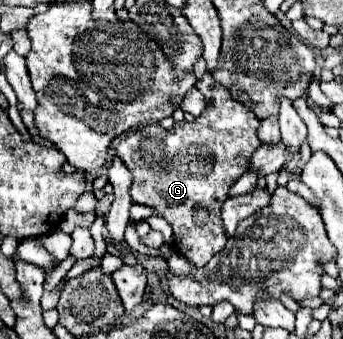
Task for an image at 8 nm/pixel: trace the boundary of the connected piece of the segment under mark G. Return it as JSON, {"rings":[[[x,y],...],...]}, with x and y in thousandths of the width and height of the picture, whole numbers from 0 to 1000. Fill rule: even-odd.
{"rings":[[[609,212],[586,236],[574,236],[569,260],[592,271],[603,295],[603,313],[586,342],[574,342],[563,360],[545,360],[545,354],[516,360],[499,383],[481,383],[464,366],[434,366],[405,383],[382,383],[376,395],[359,395],[347,407],[341,460],[359,472],[359,484],[376,496],[382,513],[429,513],[429,537],[394,531],[382,543],[376,572],[388,596],[434,608],[464,637],[475,637],[504,673],[510,743],[539,755],[574,791],[586,791],[609,773],[621,749],[656,732],[662,696],[644,655],[644,608],[668,584],[668,560],[679,555],[679,543],[720,501],[738,448],[761,437],[761,419],[749,407],[755,354],[743,348],[743,336],[726,336],[726,324],[714,324],[703,301],[679,295],[673,277],[656,265],[656,254],[627,242]]]}

